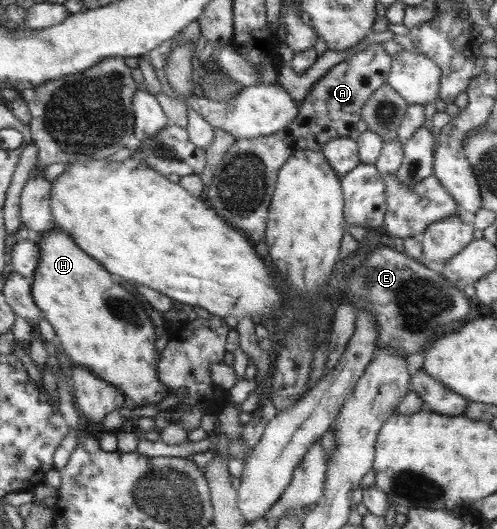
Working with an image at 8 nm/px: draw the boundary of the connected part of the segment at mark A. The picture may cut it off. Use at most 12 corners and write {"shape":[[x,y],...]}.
{"shape":[[382,42],[348,52],[301,113],[234,143],[205,188],[230,226],[264,242],[282,166],[361,134],[363,106],[387,84]]}

